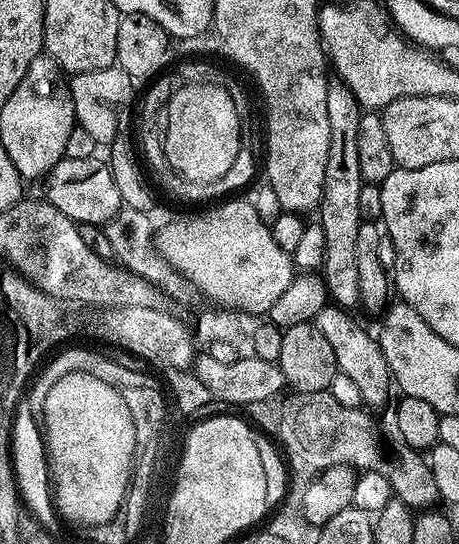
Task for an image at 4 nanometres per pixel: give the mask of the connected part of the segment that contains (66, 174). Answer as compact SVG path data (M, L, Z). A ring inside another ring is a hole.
M62 159L49 175L45 176L46 191L44 198L60 213L64 213L75 223L108 224L113 217L123 209L124 204L120 197L120 189L116 189L116 181L110 172L109 162L92 159Z

